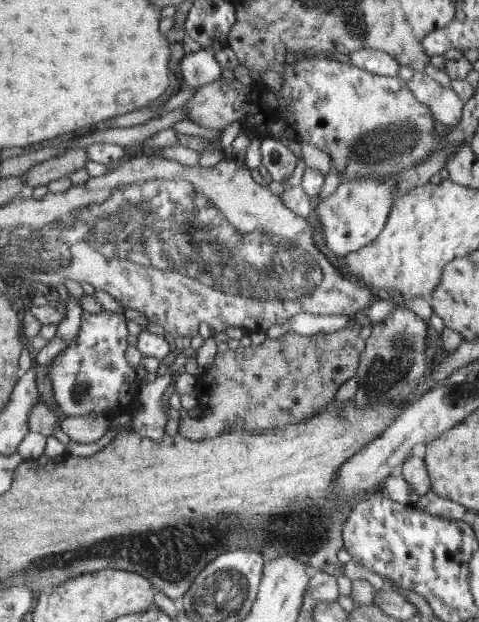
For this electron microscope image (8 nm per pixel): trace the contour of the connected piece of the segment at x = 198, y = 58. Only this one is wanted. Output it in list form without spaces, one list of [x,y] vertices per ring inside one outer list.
[[[204,49],[186,54],[180,61],[180,69],[184,83],[191,90],[221,79],[224,73],[215,52]]]

